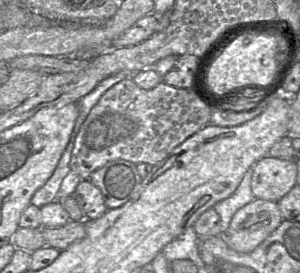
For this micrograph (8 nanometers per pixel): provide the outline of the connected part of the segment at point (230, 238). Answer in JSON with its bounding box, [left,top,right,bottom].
[222,199,282,253]

